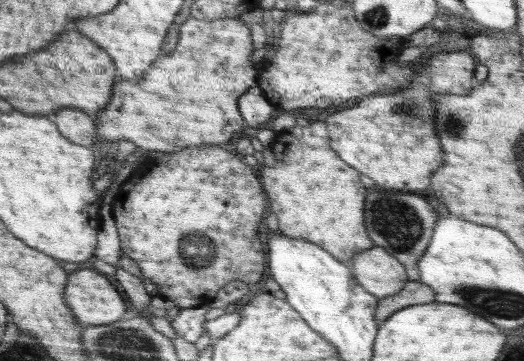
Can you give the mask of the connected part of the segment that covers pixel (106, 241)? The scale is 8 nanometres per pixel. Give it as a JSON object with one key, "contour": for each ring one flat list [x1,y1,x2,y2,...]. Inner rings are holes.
{"contour":[[102,204,102,219,106,224,102,232,98,232,98,252,94,256,114,266,118,264,122,250,111,204]]}

